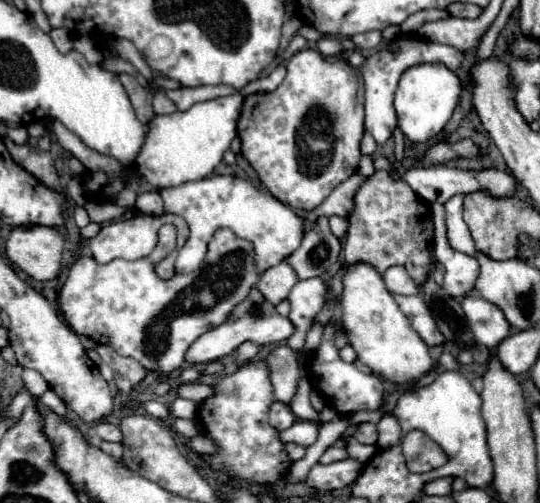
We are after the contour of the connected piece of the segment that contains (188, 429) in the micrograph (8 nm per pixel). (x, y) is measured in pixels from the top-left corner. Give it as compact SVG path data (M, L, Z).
M175 419L175 431L181 433L181 435L185 435L187 439L199 435L199 429L197 429L195 421L189 421L189 419Z

